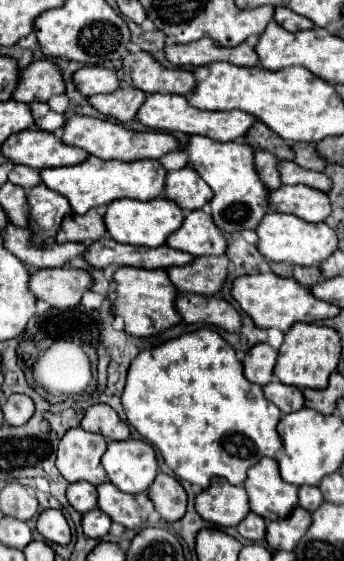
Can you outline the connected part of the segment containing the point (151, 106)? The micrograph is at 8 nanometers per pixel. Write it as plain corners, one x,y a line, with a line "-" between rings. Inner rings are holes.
149,94
145,104
137,112
137,120
151,130
201,134
219,142
237,140
245,136
245,128
249,128
249,124
255,122
253,116
245,116
245,112
201,112
197,108
191,108
187,100
179,94

